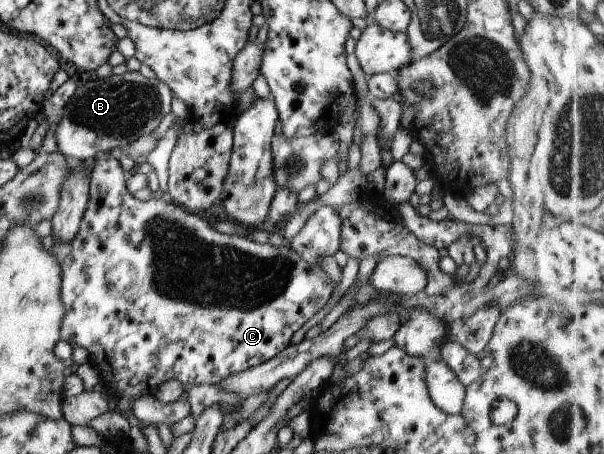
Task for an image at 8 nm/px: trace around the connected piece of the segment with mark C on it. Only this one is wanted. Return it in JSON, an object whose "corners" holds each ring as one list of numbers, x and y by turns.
{"corners":[[109,153,95,156,95,164,93,164,89,178,87,206,81,217,77,234,69,243,71,252,59,264,61,271,59,298,63,304,63,320,59,326,59,338,65,340,72,348,79,346,86,350,89,358,91,356,99,358,99,360,91,360,93,366,101,364,101,366,107,366,111,374,117,372,117,376,125,376,125,378,117,378,117,394,119,396,115,396,113,408,115,412,123,414,123,416,131,414,131,406,133,406,135,398,153,395,157,387,166,380,177,380,183,386,217,385,231,374,243,372,243,370,277,356,290,344,293,333,299,330,313,316,314,312,321,310,327,302,332,301,335,304,340,298,338,296,337,299,331,299,335,285,331,282,331,278,328,278,327,274,321,270,321,267,305,262,297,252,291,250,291,247,283,245,274,247,269,243,261,244,253,242,250,238,217,232,211,224,172,203,166,197,145,201,137,200,125,188,127,176,128,174,121,170,118,159,109,156]]}

